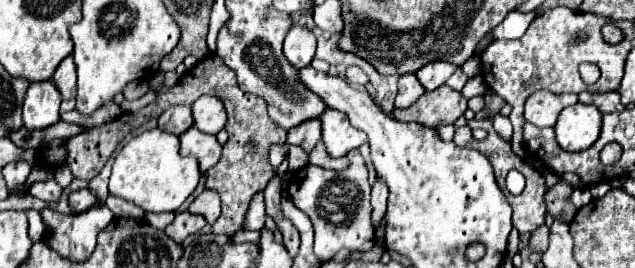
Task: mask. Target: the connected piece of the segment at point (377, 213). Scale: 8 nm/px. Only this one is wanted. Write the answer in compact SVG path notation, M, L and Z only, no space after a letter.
M377 179L377 181L373 183L373 191L371 191L371 205L373 205L373 221L375 221L375 225L379 225L379 221L381 221L383 215L385 215L387 195L389 195L389 189L385 187L385 183L381 183L381 181Z

